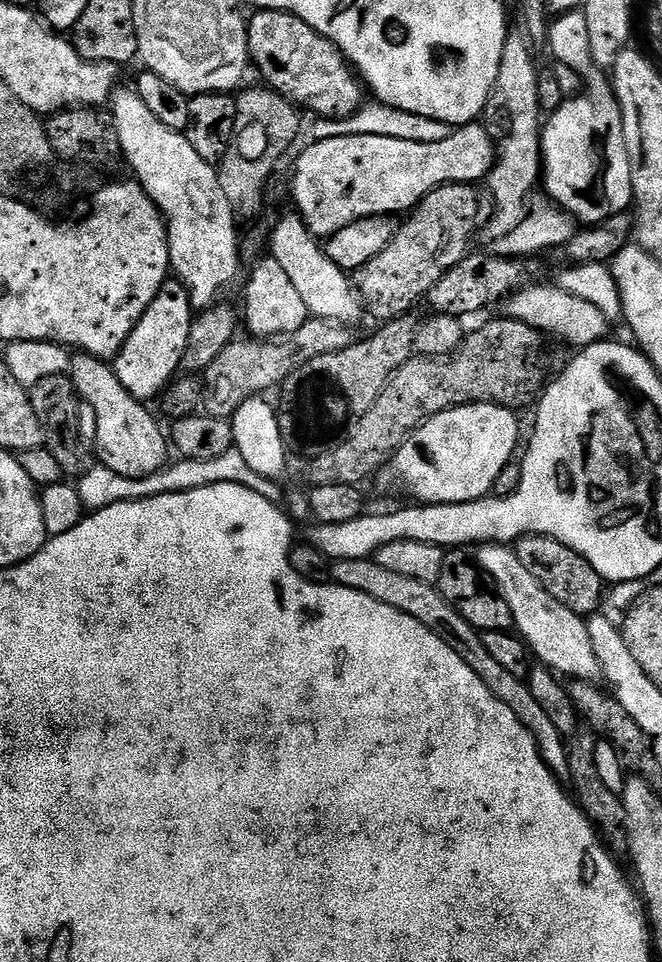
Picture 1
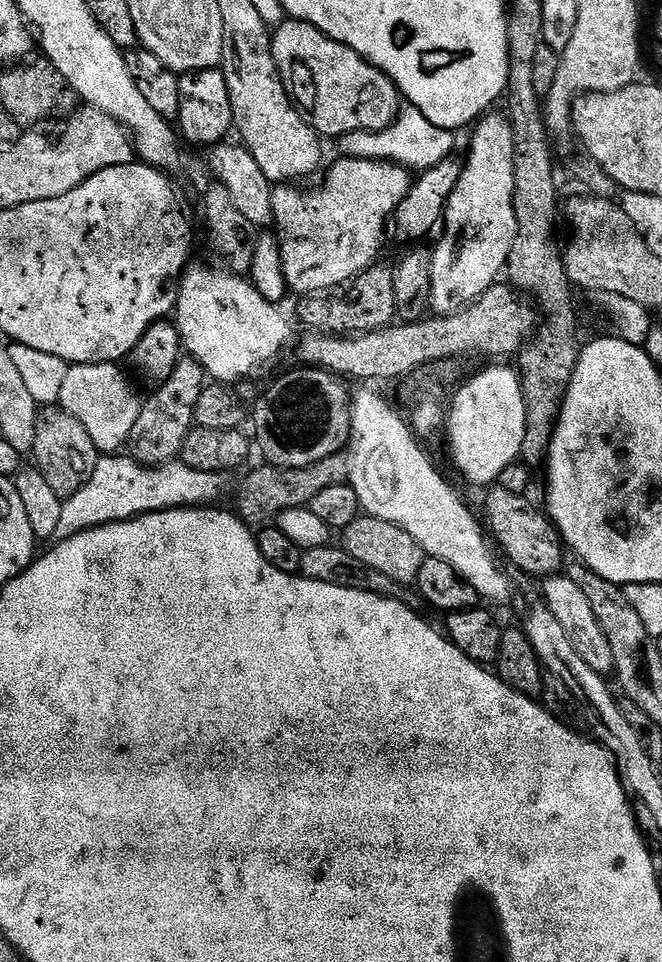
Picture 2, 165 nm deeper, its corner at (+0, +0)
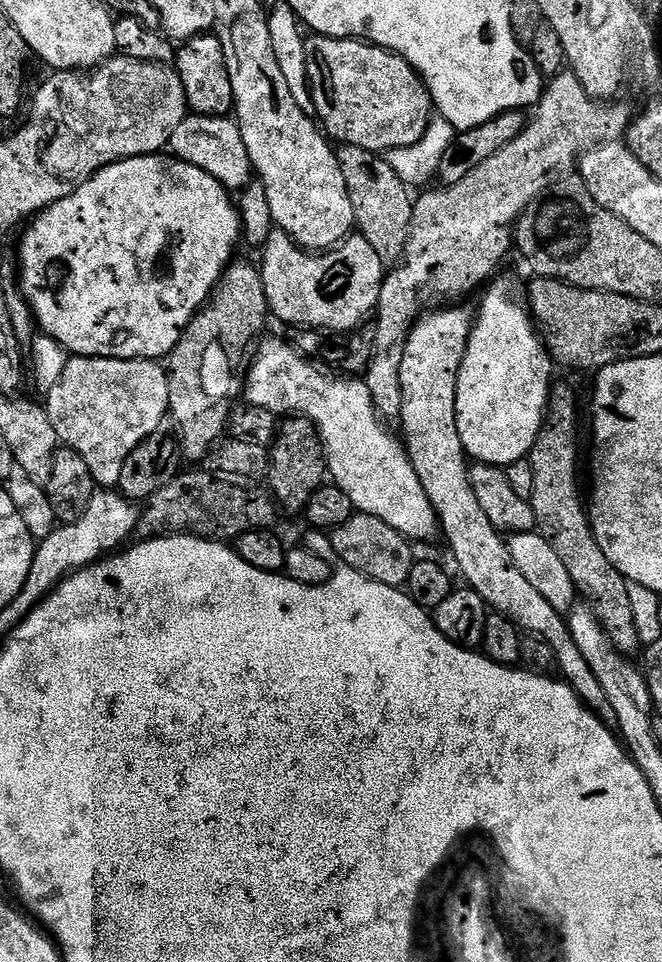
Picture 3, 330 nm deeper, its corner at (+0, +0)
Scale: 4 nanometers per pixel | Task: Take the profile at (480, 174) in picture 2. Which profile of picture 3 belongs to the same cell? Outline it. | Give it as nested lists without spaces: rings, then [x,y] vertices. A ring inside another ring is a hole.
[[[440,306],[425,312],[408,335],[400,367],[402,410],[398,423],[404,430],[402,443],[414,466],[414,474],[418,474],[418,482],[422,482],[422,490],[426,490],[426,498],[430,498],[430,506],[434,506],[442,540],[444,536],[453,558],[456,559],[457,566],[460,567],[461,574],[464,575],[463,583],[474,589],[493,613],[500,613],[512,621],[516,628],[525,633],[533,632],[538,639],[545,640],[549,650],[552,651],[553,658],[556,659],[557,666],[560,667],[559,675],[576,691],[576,697],[591,708],[601,720],[612,722],[614,710],[610,710],[606,690],[602,690],[598,678],[594,678],[594,670],[590,670],[586,658],[582,658],[582,650],[578,650],[577,644],[574,643],[567,619],[558,610],[554,610],[554,606],[550,606],[550,602],[546,602],[546,598],[542,598],[542,594],[538,594],[538,590],[530,586],[530,581],[518,571],[518,566],[514,566],[505,537],[490,522],[490,518],[486,518],[482,505],[478,503],[478,498],[474,494],[474,486],[470,486],[468,473],[470,457],[462,446],[462,438],[458,434],[456,421],[456,391],[462,358],[466,354],[466,346],[472,333],[474,316],[471,311],[468,313],[466,309],[456,307],[460,306]]]

